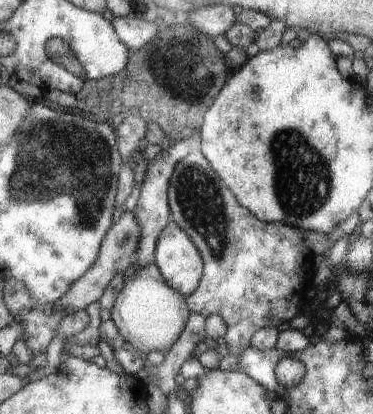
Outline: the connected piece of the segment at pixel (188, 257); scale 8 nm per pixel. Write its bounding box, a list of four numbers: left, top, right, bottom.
[152,221,203,295]

